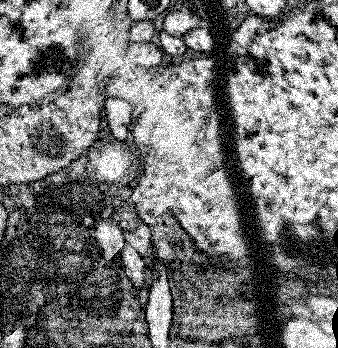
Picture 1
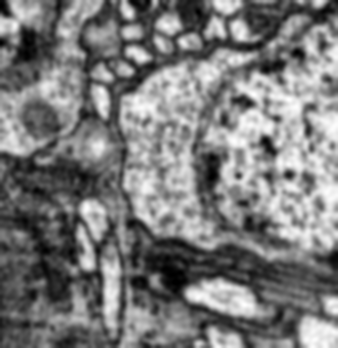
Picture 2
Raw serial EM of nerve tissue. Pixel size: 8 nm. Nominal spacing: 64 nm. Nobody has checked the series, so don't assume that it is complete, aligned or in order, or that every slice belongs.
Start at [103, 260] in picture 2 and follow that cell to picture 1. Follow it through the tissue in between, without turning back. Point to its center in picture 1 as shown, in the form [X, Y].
[160, 308]

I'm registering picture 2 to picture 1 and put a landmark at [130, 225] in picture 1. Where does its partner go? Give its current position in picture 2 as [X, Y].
[114, 212]

